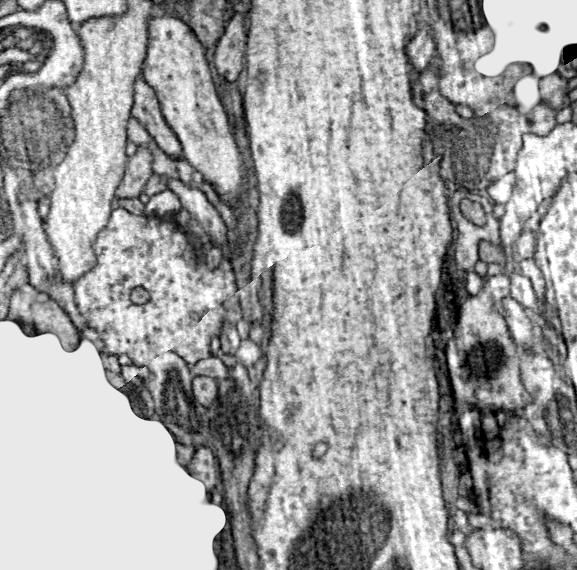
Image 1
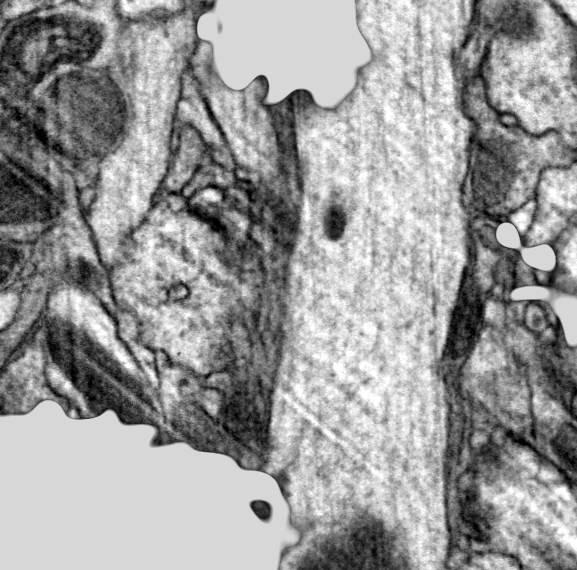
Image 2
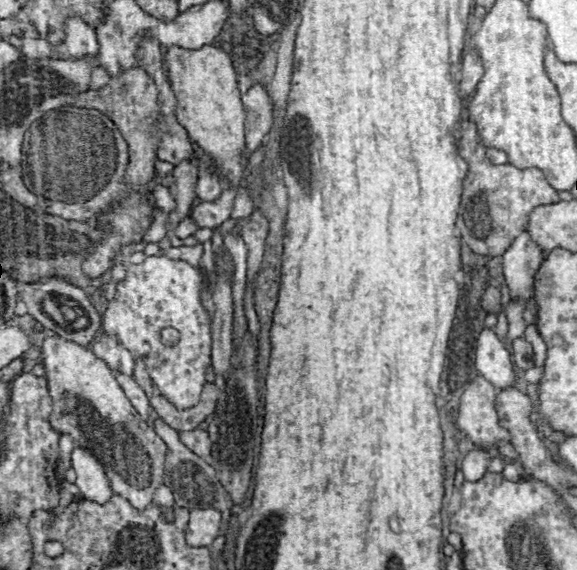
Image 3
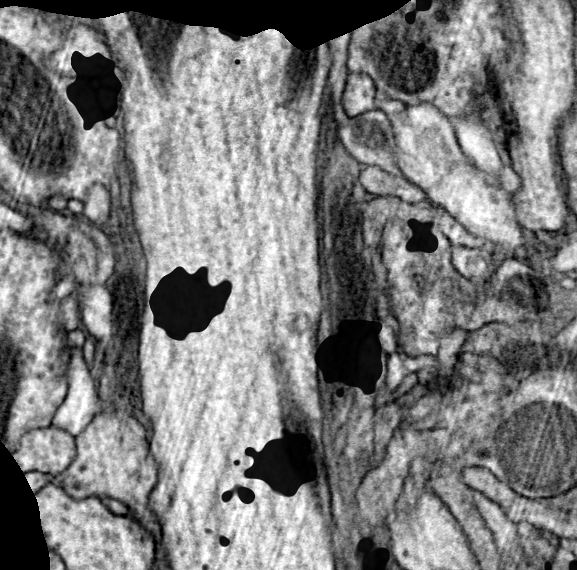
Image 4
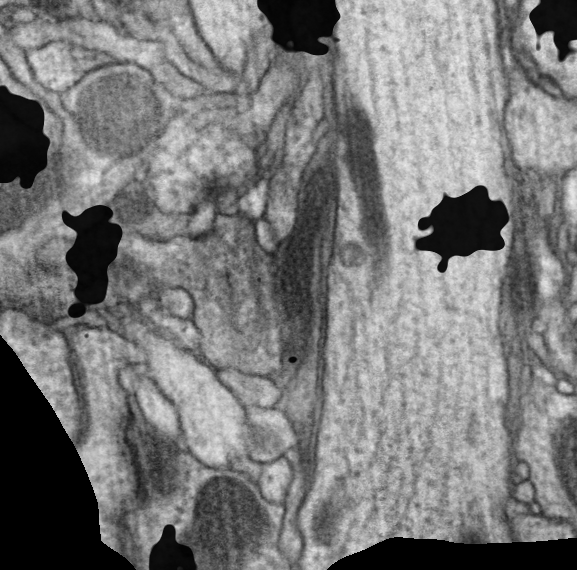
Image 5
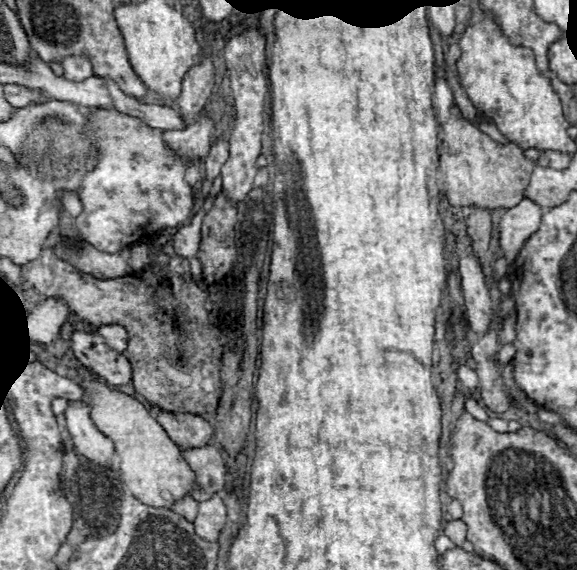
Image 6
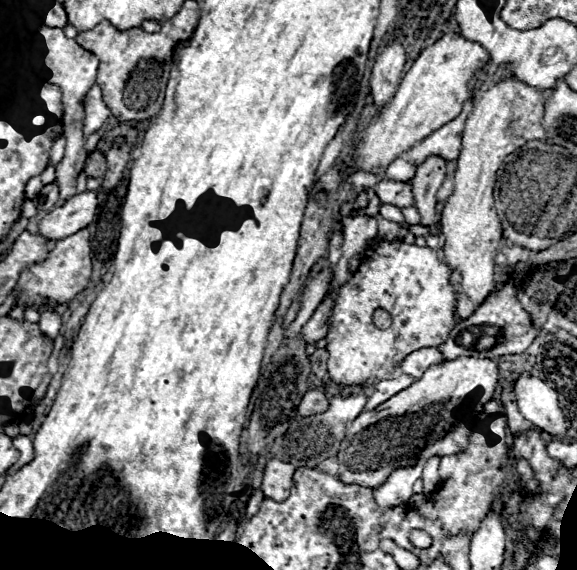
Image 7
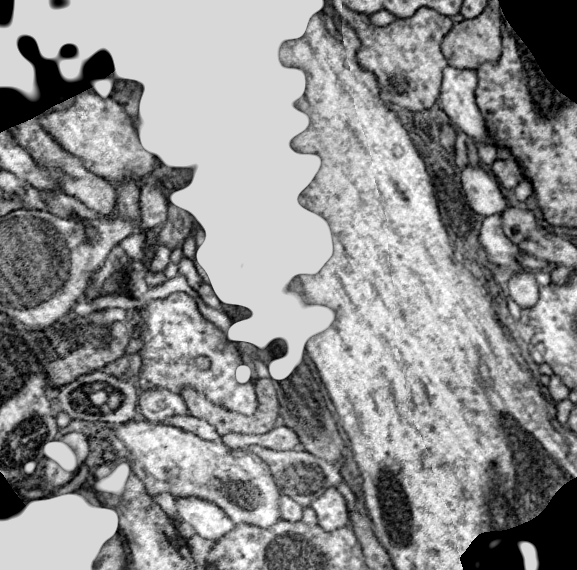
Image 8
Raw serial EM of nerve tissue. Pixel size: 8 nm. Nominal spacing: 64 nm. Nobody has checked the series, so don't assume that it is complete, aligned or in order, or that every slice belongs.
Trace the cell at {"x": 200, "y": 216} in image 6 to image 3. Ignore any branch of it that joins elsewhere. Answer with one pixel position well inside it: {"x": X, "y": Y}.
{"x": 209, "y": 260}

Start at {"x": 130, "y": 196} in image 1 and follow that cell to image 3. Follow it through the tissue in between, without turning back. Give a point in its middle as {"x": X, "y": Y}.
{"x": 185, "y": 175}

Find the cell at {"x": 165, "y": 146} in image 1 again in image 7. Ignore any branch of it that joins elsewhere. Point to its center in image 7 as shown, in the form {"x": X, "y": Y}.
{"x": 444, "y": 143}

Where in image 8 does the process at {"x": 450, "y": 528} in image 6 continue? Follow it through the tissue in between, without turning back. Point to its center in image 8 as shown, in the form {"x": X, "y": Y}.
{"x": 558, "y": 389}

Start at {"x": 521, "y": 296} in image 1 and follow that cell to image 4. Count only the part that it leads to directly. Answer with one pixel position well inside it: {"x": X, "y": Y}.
{"x": 67, "y": 319}

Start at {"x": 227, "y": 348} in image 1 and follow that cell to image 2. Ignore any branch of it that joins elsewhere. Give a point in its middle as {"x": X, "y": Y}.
{"x": 239, "y": 339}

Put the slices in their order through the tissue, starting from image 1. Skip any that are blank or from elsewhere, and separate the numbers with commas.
1, 2, 7, 3, 8, 4, 5, 6

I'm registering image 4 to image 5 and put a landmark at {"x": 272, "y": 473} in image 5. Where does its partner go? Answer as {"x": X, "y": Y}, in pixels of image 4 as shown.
{"x": 362, "y": 99}

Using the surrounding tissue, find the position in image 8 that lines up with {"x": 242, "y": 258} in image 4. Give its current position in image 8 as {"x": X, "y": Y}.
{"x": 373, "y": 315}

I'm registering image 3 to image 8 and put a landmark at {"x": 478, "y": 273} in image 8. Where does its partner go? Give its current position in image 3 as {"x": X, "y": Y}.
{"x": 445, "y": 424}

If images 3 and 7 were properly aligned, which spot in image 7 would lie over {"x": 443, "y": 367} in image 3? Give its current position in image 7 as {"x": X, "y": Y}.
{"x": 118, "y": 240}

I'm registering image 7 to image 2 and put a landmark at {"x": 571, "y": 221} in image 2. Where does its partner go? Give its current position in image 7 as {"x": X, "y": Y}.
{"x": 50, "y": 94}

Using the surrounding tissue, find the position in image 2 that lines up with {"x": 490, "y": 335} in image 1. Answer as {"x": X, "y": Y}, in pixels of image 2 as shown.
{"x": 503, "y": 362}

